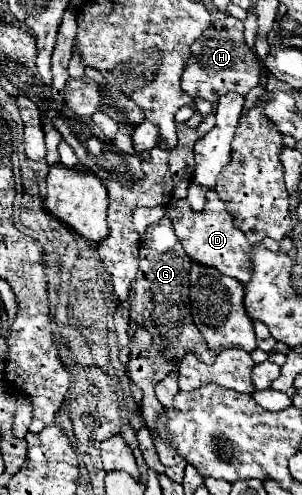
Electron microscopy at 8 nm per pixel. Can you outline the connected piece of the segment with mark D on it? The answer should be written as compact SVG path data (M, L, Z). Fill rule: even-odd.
M215 189L207 191L207 205L201 213L193 213L185 199L179 199L175 209L171 211L171 219L175 225L175 233L183 243L185 253L203 265L211 265L229 277L237 277L241 283L247 283L253 275L253 245L245 239L245 235L233 225L233 217L223 209L223 203L217 197Z

